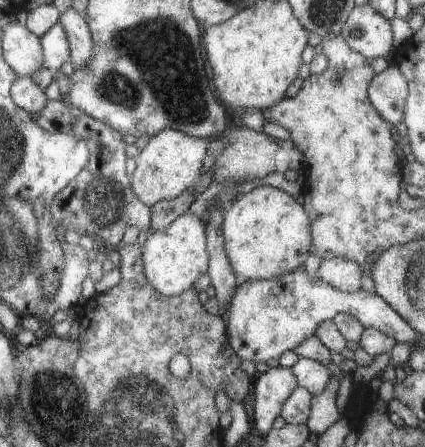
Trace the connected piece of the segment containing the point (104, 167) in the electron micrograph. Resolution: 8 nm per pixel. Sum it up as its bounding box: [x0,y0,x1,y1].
[37,100,153,245]

